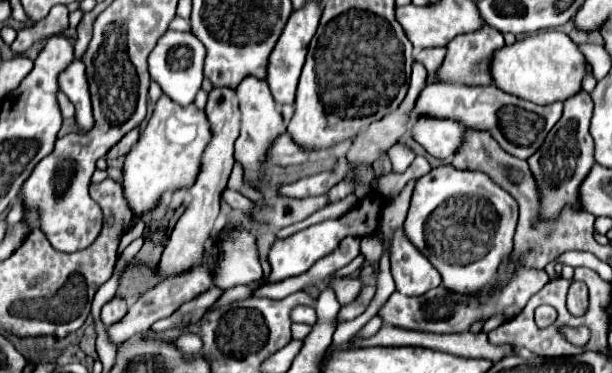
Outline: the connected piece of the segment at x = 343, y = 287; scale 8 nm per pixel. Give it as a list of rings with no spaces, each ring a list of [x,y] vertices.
[[[343,277],[343,279],[335,279],[335,281],[329,281],[327,279],[325,285],[333,285],[335,295],[337,295],[337,299],[339,299],[341,305],[353,303],[359,297],[361,289],[365,287],[359,279],[353,279],[353,277]]]

